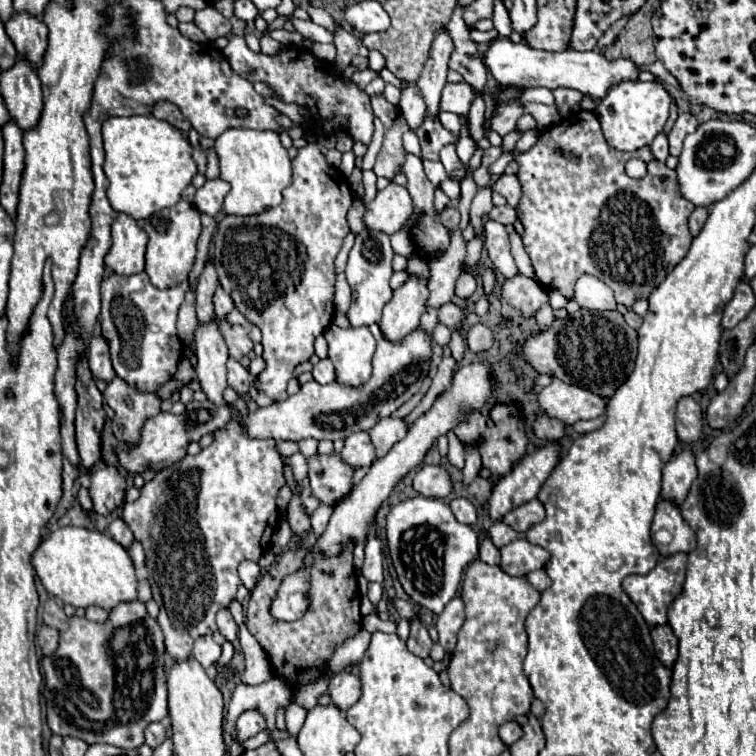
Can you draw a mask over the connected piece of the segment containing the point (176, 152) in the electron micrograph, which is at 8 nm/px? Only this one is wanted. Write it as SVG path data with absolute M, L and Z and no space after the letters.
M113 116L105 120L101 132L105 146L103 170L109 178L107 196L117 212L139 220L181 200L181 192L197 174L191 144L181 130L155 116Z

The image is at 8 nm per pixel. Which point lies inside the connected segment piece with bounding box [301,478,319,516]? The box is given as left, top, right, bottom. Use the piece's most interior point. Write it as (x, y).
(308, 501)

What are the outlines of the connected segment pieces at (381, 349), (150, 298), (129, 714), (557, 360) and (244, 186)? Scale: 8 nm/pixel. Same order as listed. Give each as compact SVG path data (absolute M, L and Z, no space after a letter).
M371 326L371 332L377 338L377 350L375 350L375 356L373 356L373 374L371 374L371 380L361 384L361 388L349 388L349 386L339 384L339 382L331 382L331 384L325 384L325 386L317 384L315 380L305 382L301 386L301 390L295 396L289 396L285 402L275 402L267 408L257 408L255 412L249 412L243 418L245 432L251 438L275 438L275 440L293 440L293 442L299 442L303 438L339 440L339 438L345 438L345 436L349 436L353 432L359 432L359 430L371 430L375 422L379 422L381 418L391 416L399 406L403 406L413 394L419 392L419 388L423 384L423 378L429 372L431 342L429 342L429 336L421 328L411 332L401 344L393 344L393 342L383 340L379 326L375 326L375 328Z
M145 272L133 274L133 276L117 276L111 274L103 278L101 282L101 328L103 336L109 340L111 348L111 360L113 370L119 378L123 378L127 384L133 384L139 392L155 392L165 382L169 382L177 370L177 364L183 356L183 344L177 336L175 324L177 324L177 312L185 300L185 290L181 286L175 288L157 288L151 284L149 276Z
M139 600L121 602L111 612L103 624L91 622L87 618L73 616L69 618L69 628L61 634L59 648L53 652L53 658L43 658L41 666L45 672L45 712L47 724L53 734L73 736L85 740L87 744L105 742L119 748L137 750L145 738L143 730L151 722L161 722L167 718L167 680L165 680L165 642L163 632L153 620L145 604Z
M581 308L575 316L555 318L549 330L541 330L529 340L541 340L525 342L521 348L523 358L533 366L533 370L555 376L567 384L577 384L603 398L615 394L615 390L625 382L625 376L631 374L637 358L637 332L625 324L619 310L589 312Z
M231 128L215 140L215 152L219 156L219 168L221 168L219 178L231 184L231 190L223 202L223 210L227 214L251 216L261 214L267 206L281 204L283 190L291 184L293 168L291 158L283 148L277 132Z

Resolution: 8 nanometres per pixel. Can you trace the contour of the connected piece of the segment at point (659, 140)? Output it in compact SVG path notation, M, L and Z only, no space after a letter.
M663 132L653 140L651 152L653 152L653 156L655 156L657 160L661 160L661 162L665 162L665 158L669 156L669 150L667 150L667 136L665 136Z

